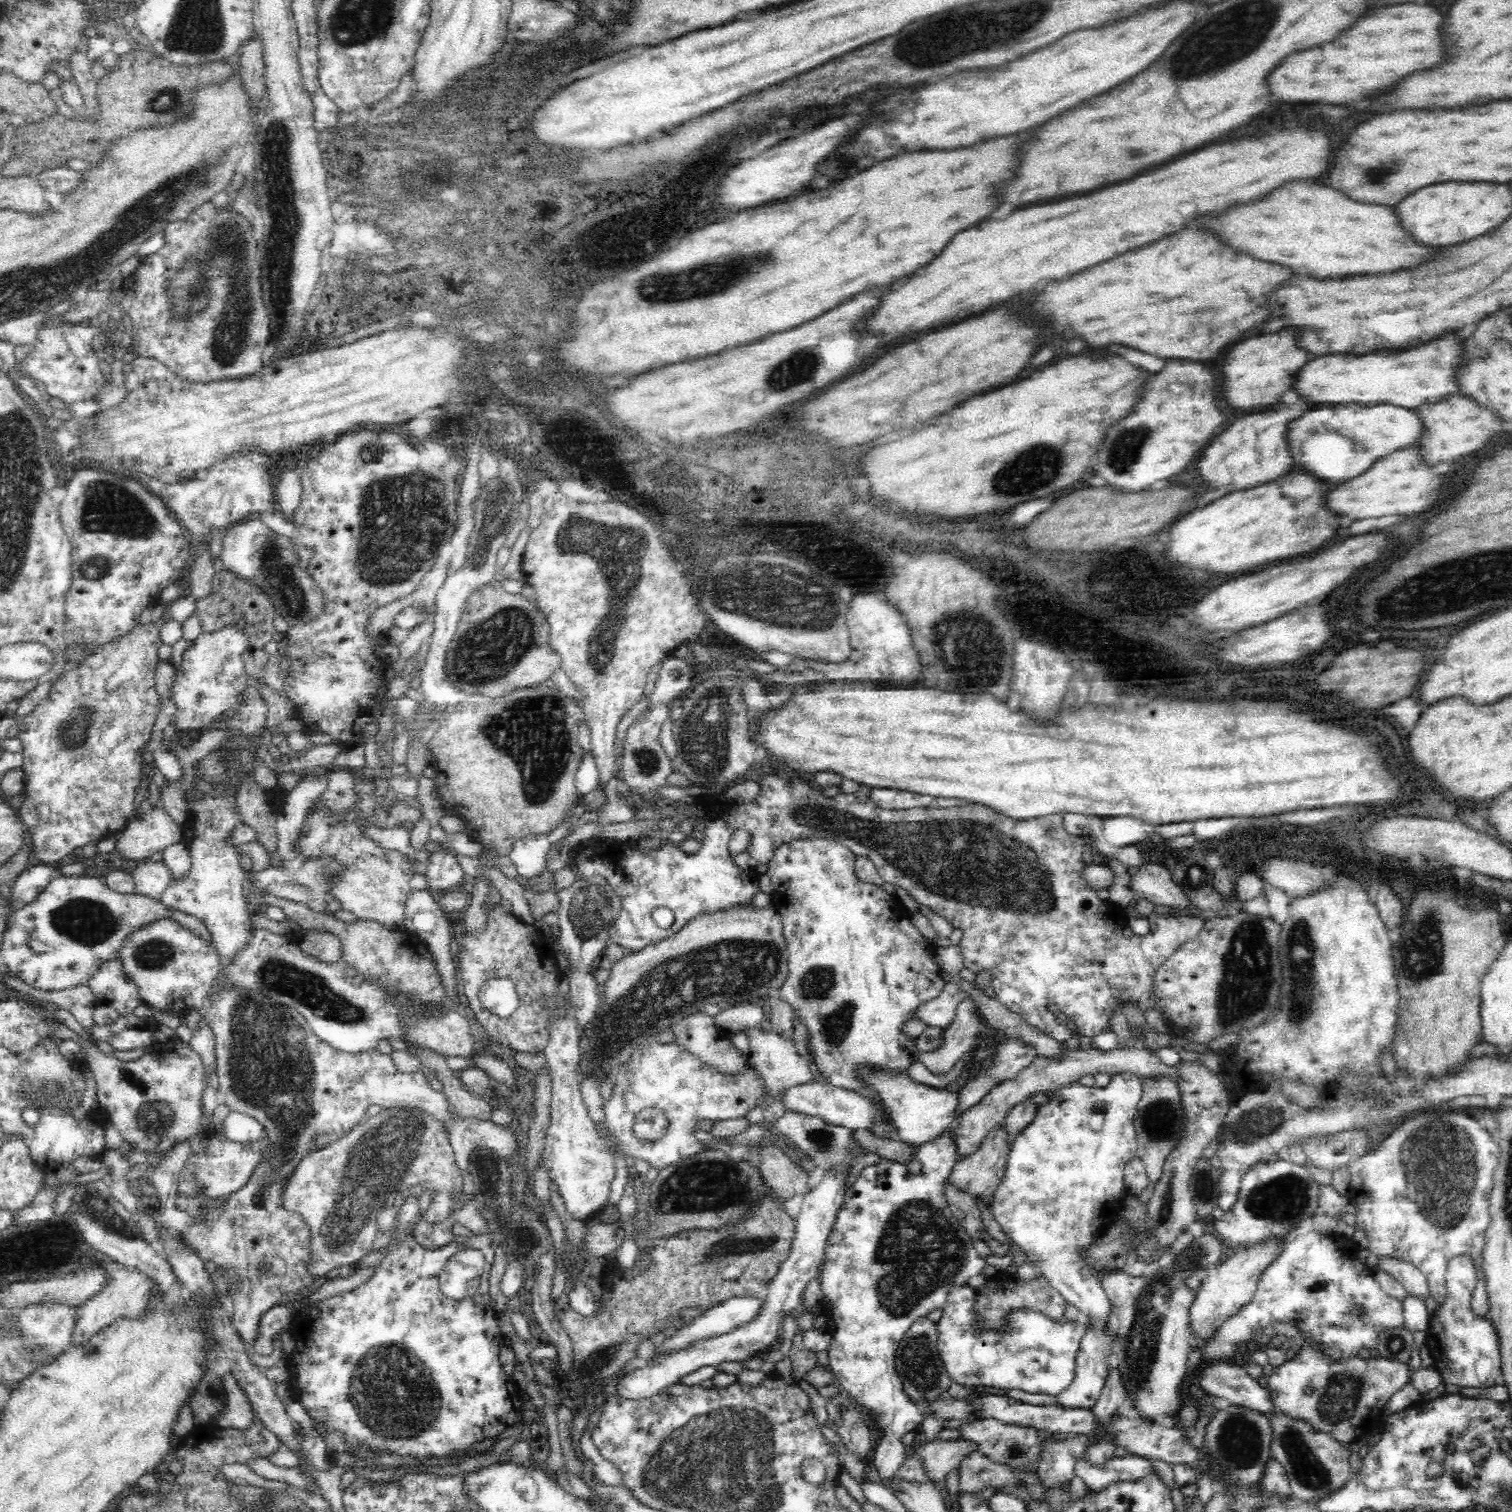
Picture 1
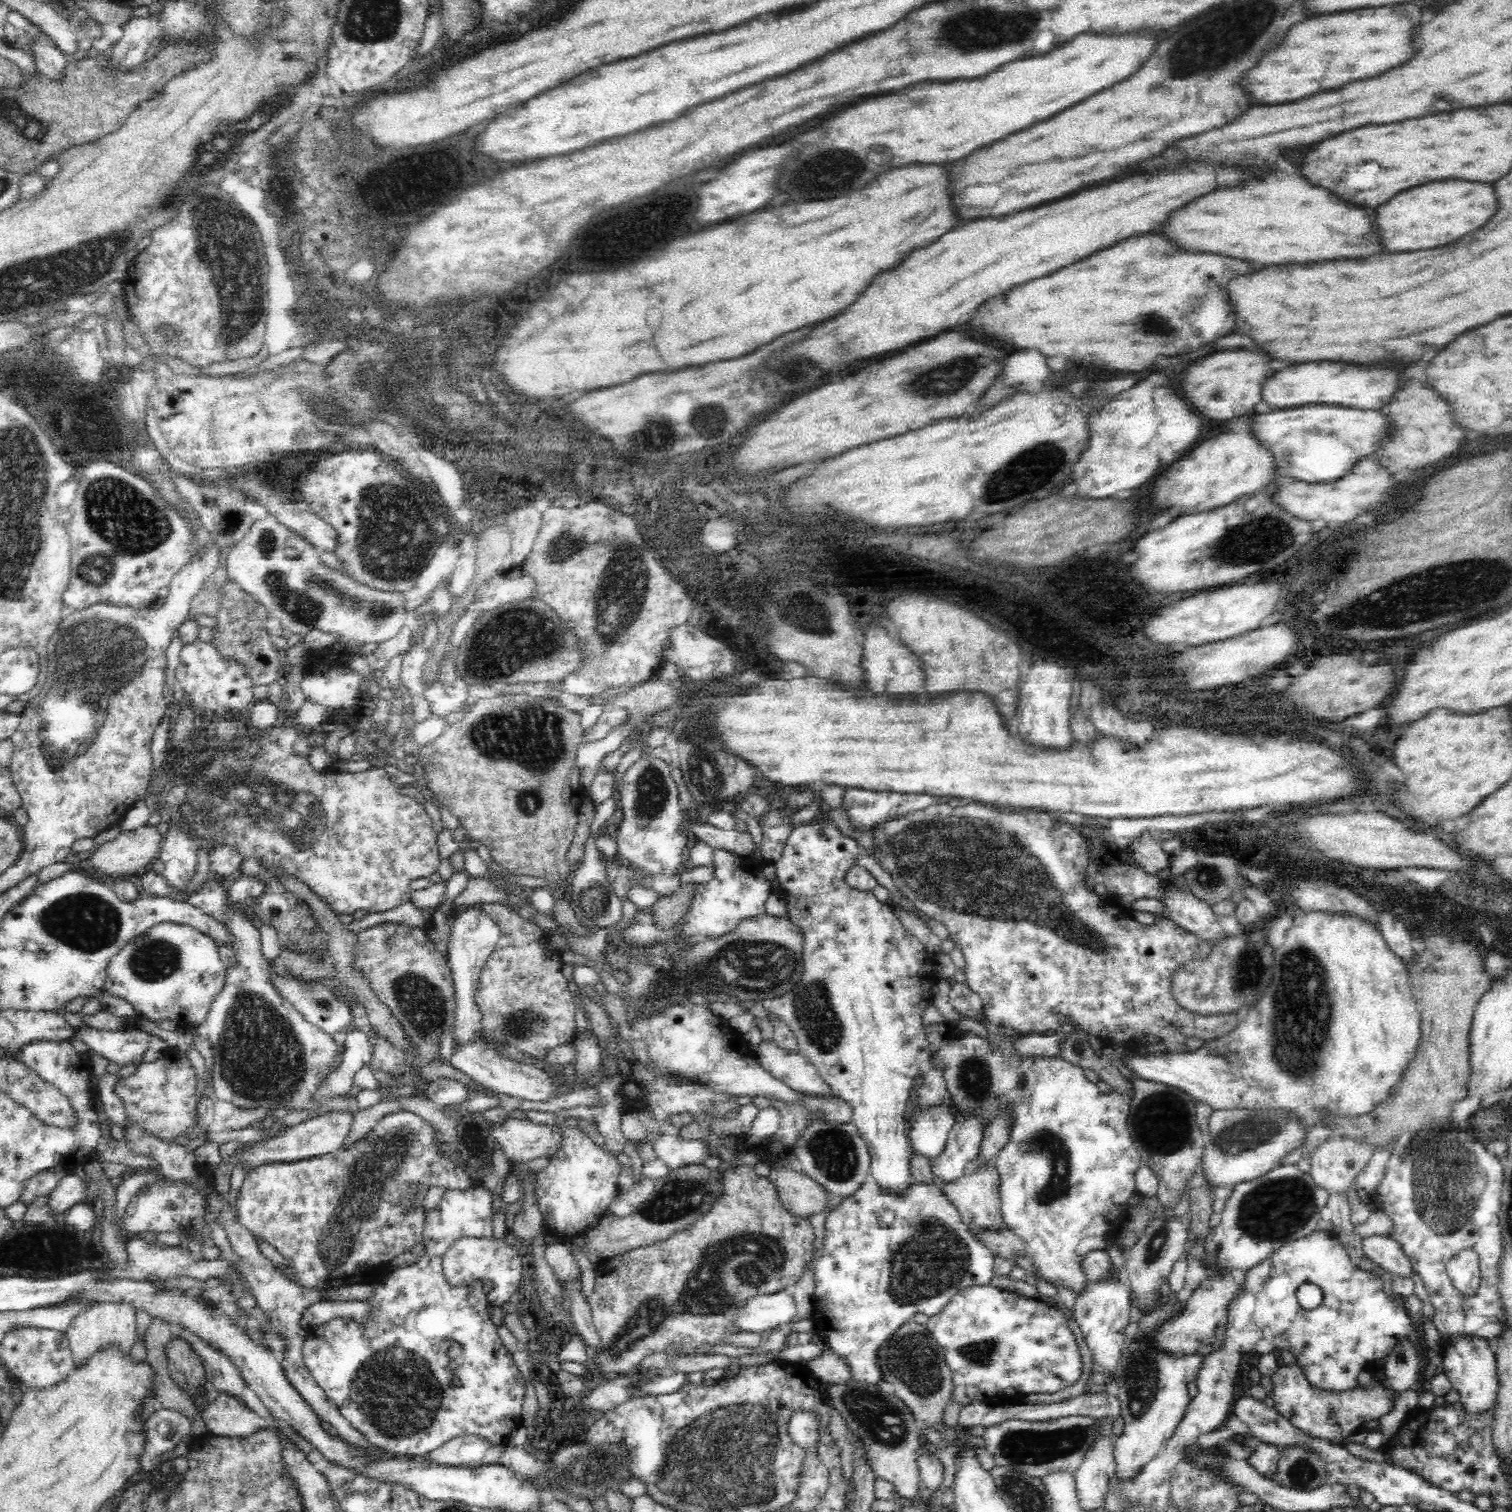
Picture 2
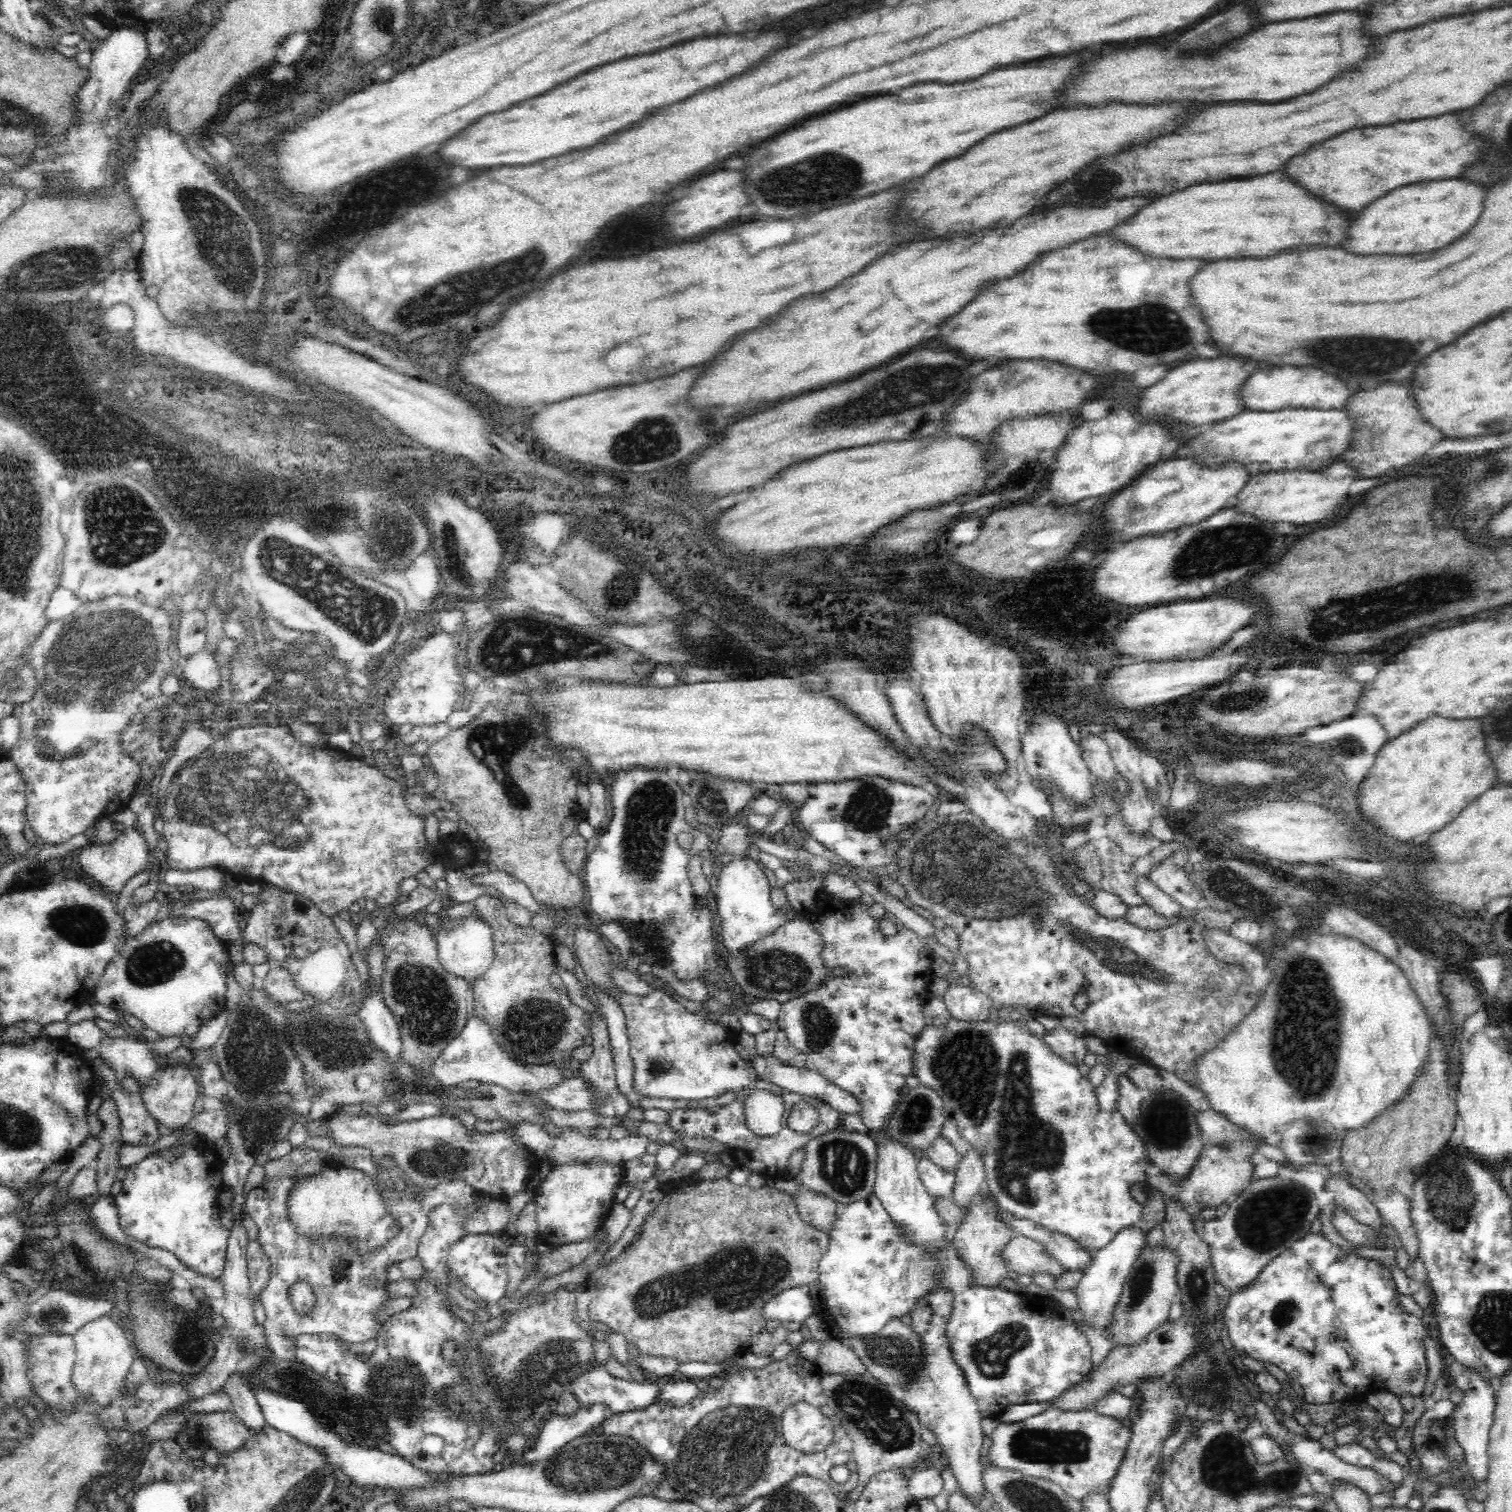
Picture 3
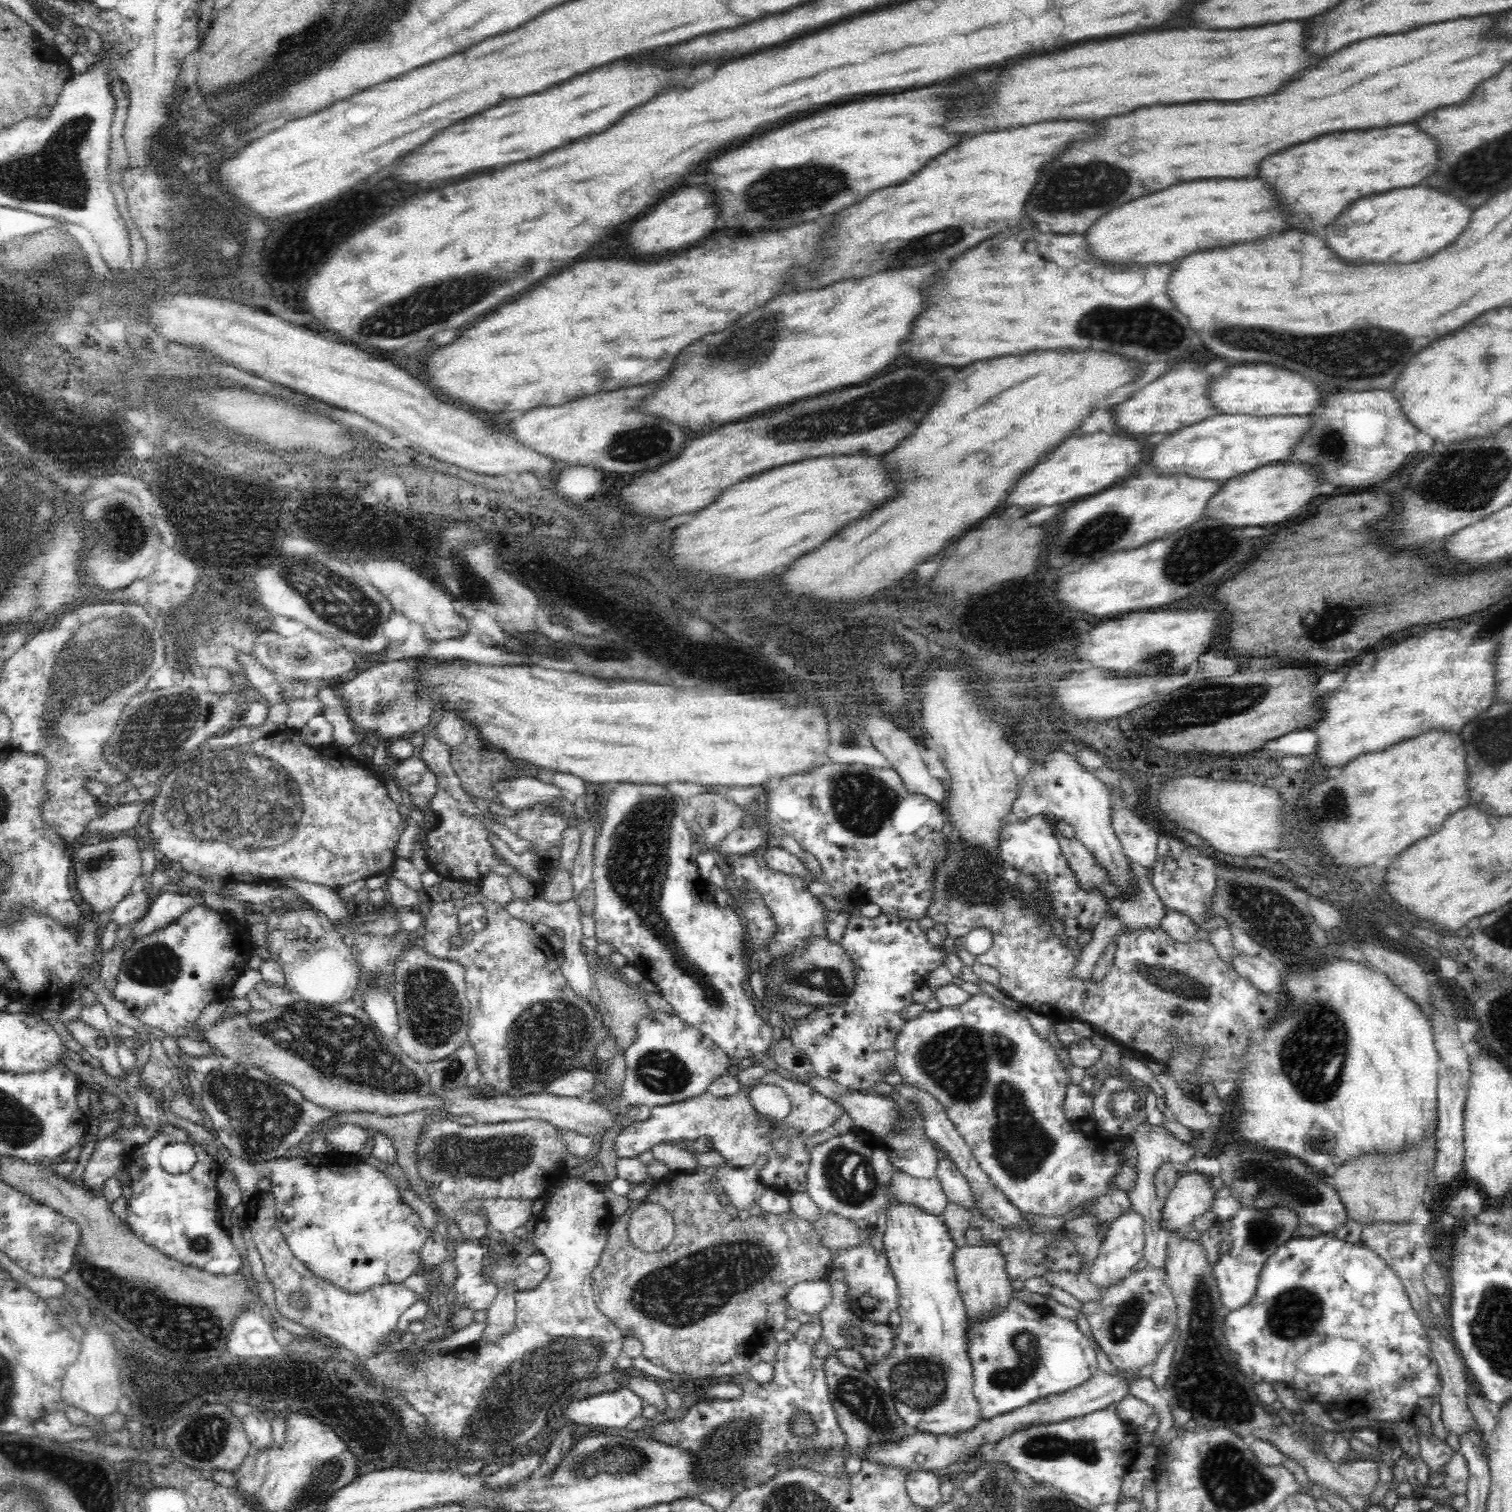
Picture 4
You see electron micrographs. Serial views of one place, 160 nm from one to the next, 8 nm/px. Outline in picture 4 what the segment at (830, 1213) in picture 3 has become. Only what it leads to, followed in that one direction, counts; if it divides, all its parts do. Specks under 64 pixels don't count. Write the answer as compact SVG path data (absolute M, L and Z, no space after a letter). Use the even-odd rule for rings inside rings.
M824 1213L813 1229L818 1232L822 1245L830 1251L830 1257L834 1258L840 1251L857 1247L861 1243L862 1230L856 1223Z

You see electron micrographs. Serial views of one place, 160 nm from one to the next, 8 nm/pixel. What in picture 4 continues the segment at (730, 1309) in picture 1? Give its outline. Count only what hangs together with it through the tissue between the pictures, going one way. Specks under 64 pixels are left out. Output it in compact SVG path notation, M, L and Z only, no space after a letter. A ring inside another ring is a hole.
M824 1277L820 1280L800 1282L789 1291L786 1300L797 1313L817 1314L834 1300L832 1283Z

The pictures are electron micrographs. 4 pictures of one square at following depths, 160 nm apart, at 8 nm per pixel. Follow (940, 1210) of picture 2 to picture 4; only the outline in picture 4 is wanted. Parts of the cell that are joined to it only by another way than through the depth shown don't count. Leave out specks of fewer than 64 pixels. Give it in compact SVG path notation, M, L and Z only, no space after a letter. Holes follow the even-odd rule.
M870 1246L850 1247L840 1251L834 1258L836 1266L840 1266L846 1274L848 1282L848 1309L858 1318L872 1324L888 1324L888 1314L890 1310L898 1309L898 1288L896 1279L890 1271L888 1257L876 1254Z

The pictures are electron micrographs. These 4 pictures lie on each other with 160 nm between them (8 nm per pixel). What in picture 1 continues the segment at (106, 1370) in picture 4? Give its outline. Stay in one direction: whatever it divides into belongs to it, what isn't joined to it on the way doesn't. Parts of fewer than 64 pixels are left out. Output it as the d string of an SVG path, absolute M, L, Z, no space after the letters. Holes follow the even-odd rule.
M112 1262L110 1265L106 1264L103 1270L107 1274L106 1288L92 1296L86 1304L79 1306L74 1312L74 1328L70 1334L71 1346L82 1346L115 1320L137 1319L143 1308L149 1303L150 1290L157 1286L154 1280L146 1277L137 1268L128 1269L120 1263Z

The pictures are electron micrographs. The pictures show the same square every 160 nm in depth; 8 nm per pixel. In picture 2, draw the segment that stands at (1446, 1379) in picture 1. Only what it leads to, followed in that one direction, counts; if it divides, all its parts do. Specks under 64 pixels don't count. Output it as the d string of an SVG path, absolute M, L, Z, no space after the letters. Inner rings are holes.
M1464 1249L1453 1256L1446 1264L1446 1273L1456 1290L1466 1299L1476 1296L1479 1292L1479 1259L1474 1250ZM1461 1336L1453 1341L1442 1342L1442 1364L1445 1375L1450 1379L1454 1389L1458 1391L1459 1403L1470 1415L1494 1409L1494 1402L1499 1387L1493 1345L1478 1337Z

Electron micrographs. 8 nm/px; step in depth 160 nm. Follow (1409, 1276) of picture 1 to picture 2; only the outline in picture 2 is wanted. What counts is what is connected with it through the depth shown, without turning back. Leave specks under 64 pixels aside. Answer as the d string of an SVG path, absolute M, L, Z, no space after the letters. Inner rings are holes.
M1372 1235L1361 1238L1362 1248L1374 1264L1388 1270L1396 1277L1410 1276L1412 1265L1406 1253L1402 1250L1401 1244L1391 1236Z

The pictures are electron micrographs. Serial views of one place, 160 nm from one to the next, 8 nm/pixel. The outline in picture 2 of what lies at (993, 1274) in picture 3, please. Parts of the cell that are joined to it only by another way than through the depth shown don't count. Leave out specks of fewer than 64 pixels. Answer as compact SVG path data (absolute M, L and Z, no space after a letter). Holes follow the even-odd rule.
M993 1163L982 1165L975 1171L967 1171L954 1181L954 1184L945 1184L944 1186L945 1196L961 1214L961 1221L977 1242L982 1243L980 1242L982 1234L992 1234L992 1232L1007 1229L1001 1212L999 1173Z

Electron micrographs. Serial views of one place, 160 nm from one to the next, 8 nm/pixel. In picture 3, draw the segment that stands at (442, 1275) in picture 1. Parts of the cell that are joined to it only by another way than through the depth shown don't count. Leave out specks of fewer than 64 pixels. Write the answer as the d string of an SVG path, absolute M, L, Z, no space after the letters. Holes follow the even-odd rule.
M486 1235L463 1236L451 1246L447 1266L459 1278L459 1282L472 1289L490 1305L505 1296L507 1292L507 1262L505 1254L493 1245L493 1239Z

